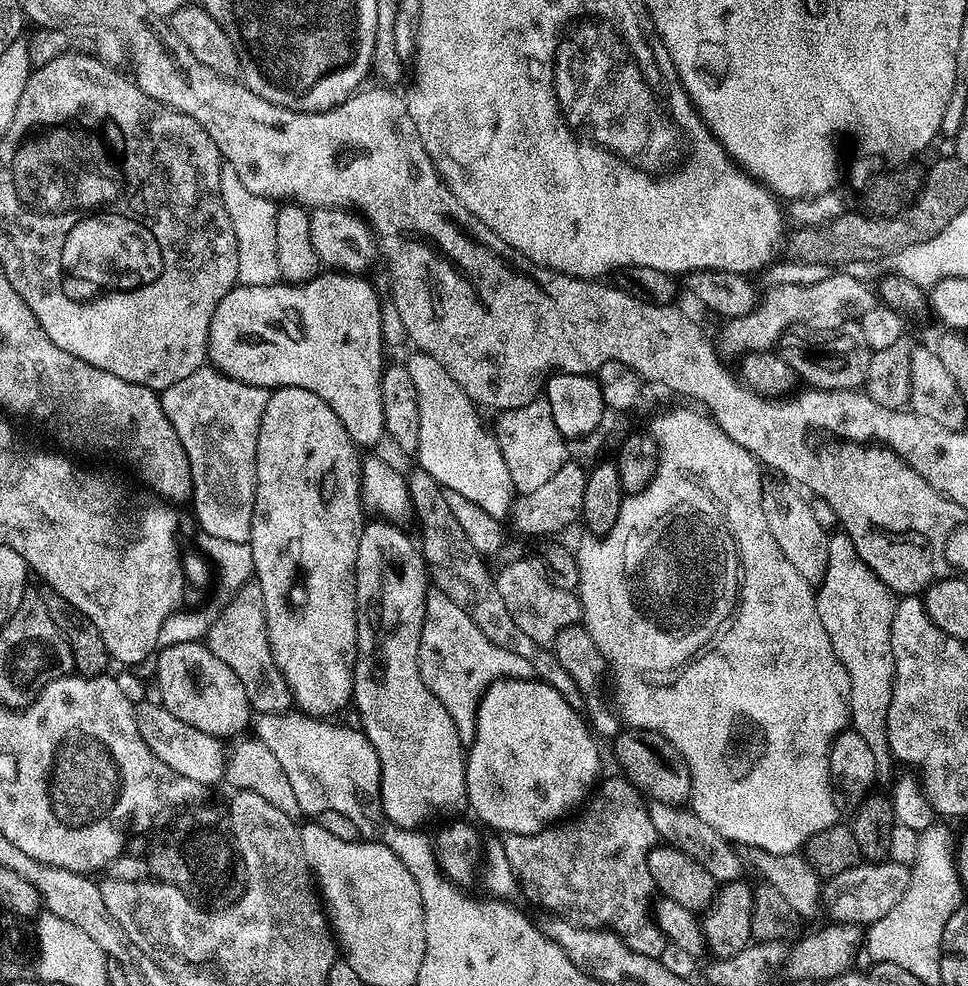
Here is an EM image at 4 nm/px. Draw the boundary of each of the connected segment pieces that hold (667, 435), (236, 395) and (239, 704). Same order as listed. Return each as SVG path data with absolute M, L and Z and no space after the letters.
M684 407L688 408L672 408L653 418L650 431L658 442L660 465L650 486L641 492L625 495L624 504L618 510L619 520L614 522L610 531L599 537L601 552L579 553L580 607L586 610L586 627L610 665L611 683L613 680L620 687L618 711L621 717L633 728L659 730L675 746L678 754L682 754L686 766L690 768L692 811L700 815L702 822L710 822L718 834L730 841L753 844L753 849L772 852L776 856L799 853L808 839L838 820L837 797L830 791L828 751L836 733L846 727L850 678L846 674L846 666L842 666L838 654L834 654L830 634L826 634L826 626L821 625L822 618L818 618L813 588L826 574L830 532L820 525L815 510L808 505L809 497L795 483L784 478L772 478L776 480L768 480L764 484L760 477L762 465L756 457L726 435L711 416L695 407Z
M205 366L194 370L190 378L174 382L160 396L162 410L166 410L190 462L190 505L196 511L199 531L230 542L251 541L258 430L269 395L267 388L238 382L215 366Z
M197 641L174 644L161 649L157 653L156 659L157 670L154 678L158 682L160 702L176 718L182 719L182 722L194 726L195 729L202 730L203 733L221 738L229 738L228 736L249 727L252 707L249 702L248 691L242 685L241 679L234 674L234 670L217 655L214 655L205 643Z

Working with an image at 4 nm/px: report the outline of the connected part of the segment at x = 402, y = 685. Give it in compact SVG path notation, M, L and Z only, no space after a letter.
M372 518L367 521L362 530L362 538L358 542L358 558L356 559L356 665L352 671L352 698L351 703L354 705L354 710L360 715L359 727L366 734L366 738L374 746L374 750L378 754L378 762L380 763L380 808L384 811L385 820L389 820L391 824L397 824L400 828L411 828L413 830L421 827L420 823L423 820L428 820L431 816L436 816L439 812L452 812L448 814L456 814L459 808L462 810L468 808L468 795L466 794L466 776L464 770L464 761L466 759L465 745L461 744L458 738L458 730L454 730L454 718L450 718L450 714L446 714L446 706L442 706L442 702L438 702L438 698L434 698L434 694L426 686L426 682L422 682L422 674L420 673L420 667L418 666L418 646L420 645L420 635L422 634L422 626L424 625L424 606L425 600L428 597L430 591L430 577L427 568L424 566L424 557L420 555L420 549L417 541L412 540L406 533L400 529L395 523L389 522L384 518Z

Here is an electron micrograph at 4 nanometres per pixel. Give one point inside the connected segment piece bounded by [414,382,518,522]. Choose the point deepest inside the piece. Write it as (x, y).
(464, 457)

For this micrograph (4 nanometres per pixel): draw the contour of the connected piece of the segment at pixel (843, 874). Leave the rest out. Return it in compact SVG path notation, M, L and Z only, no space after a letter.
M893 858L885 859L883 862L861 862L852 868L847 868L838 873L837 876L827 877L822 888L822 900L826 905L826 912L835 921L845 924L859 924L867 926L873 924L878 918L890 914L894 906L906 892L910 868L907 863L899 864Z

